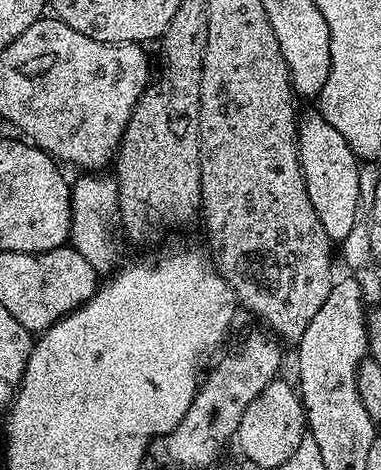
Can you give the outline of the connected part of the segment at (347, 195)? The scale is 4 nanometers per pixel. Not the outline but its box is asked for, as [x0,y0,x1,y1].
[297,111,360,240]

